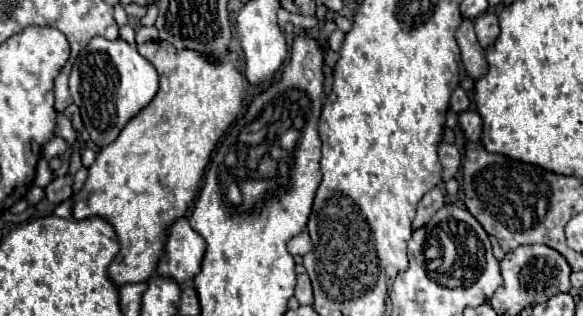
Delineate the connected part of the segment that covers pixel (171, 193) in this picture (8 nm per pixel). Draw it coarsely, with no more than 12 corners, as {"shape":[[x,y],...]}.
{"shape":[[156,40],[160,90],[102,148],[74,218],[146,282],[242,112],[240,58]]}

